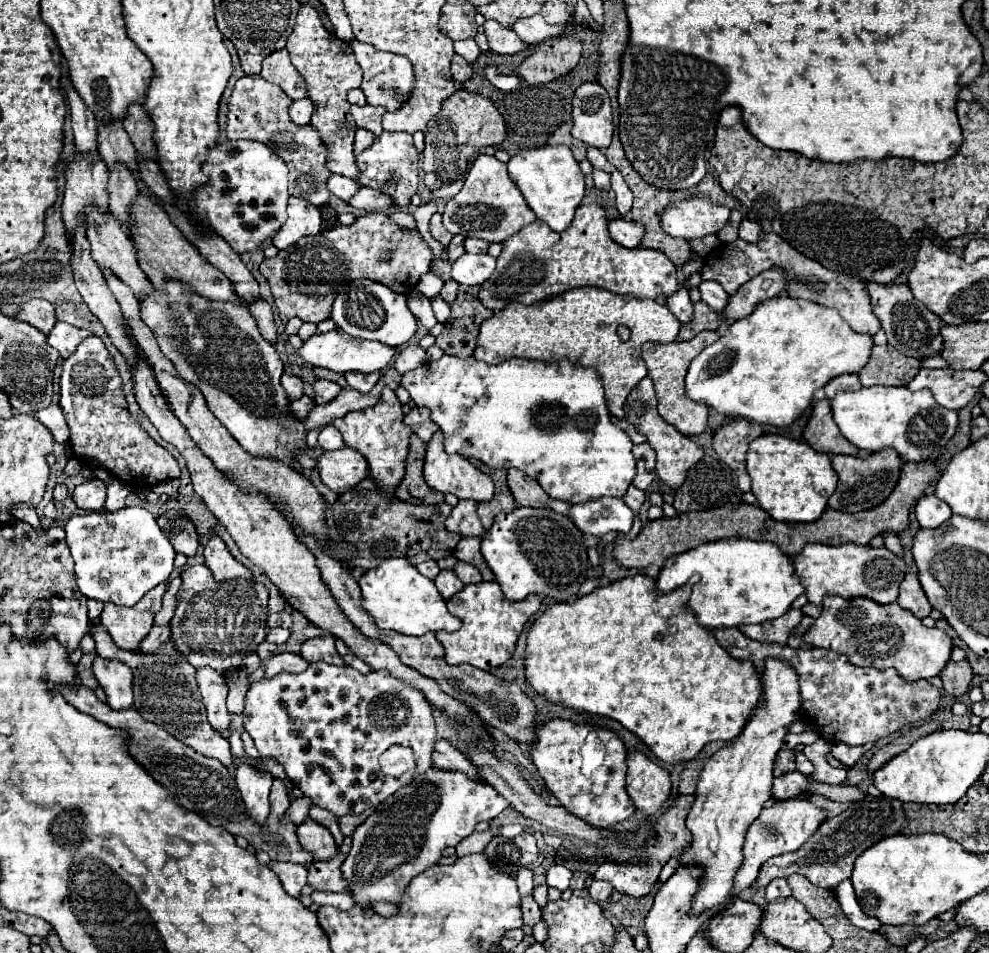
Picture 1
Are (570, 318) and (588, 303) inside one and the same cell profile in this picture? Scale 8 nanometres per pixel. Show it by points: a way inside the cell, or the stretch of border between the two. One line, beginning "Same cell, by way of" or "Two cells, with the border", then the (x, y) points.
Same cell, by way of (575, 318), (581, 306)

